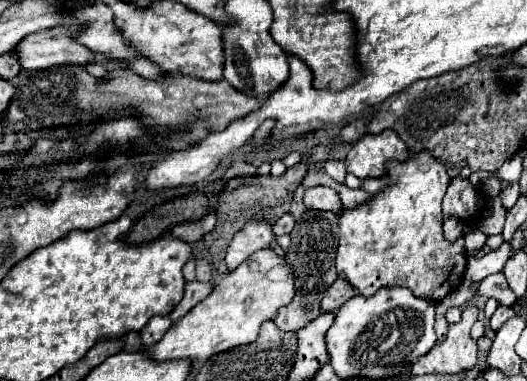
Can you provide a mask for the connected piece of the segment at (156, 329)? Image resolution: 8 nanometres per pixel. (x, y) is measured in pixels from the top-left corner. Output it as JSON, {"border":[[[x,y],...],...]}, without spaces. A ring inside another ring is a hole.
{"border":[[[169,315],[167,317],[153,317],[143,329],[141,329],[141,343],[145,345],[145,347],[149,347],[149,345],[153,345],[153,343],[157,343],[163,335],[165,335],[165,331],[171,327],[171,321],[169,321]]]}

